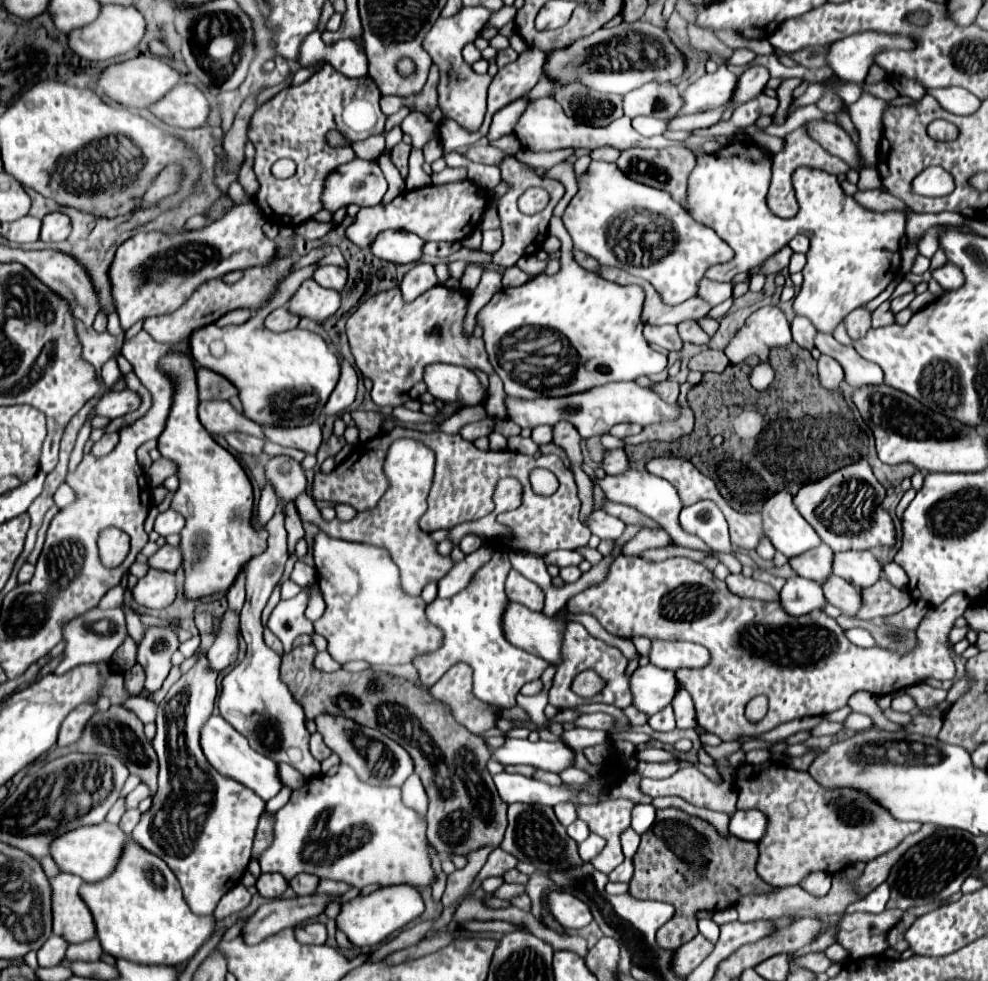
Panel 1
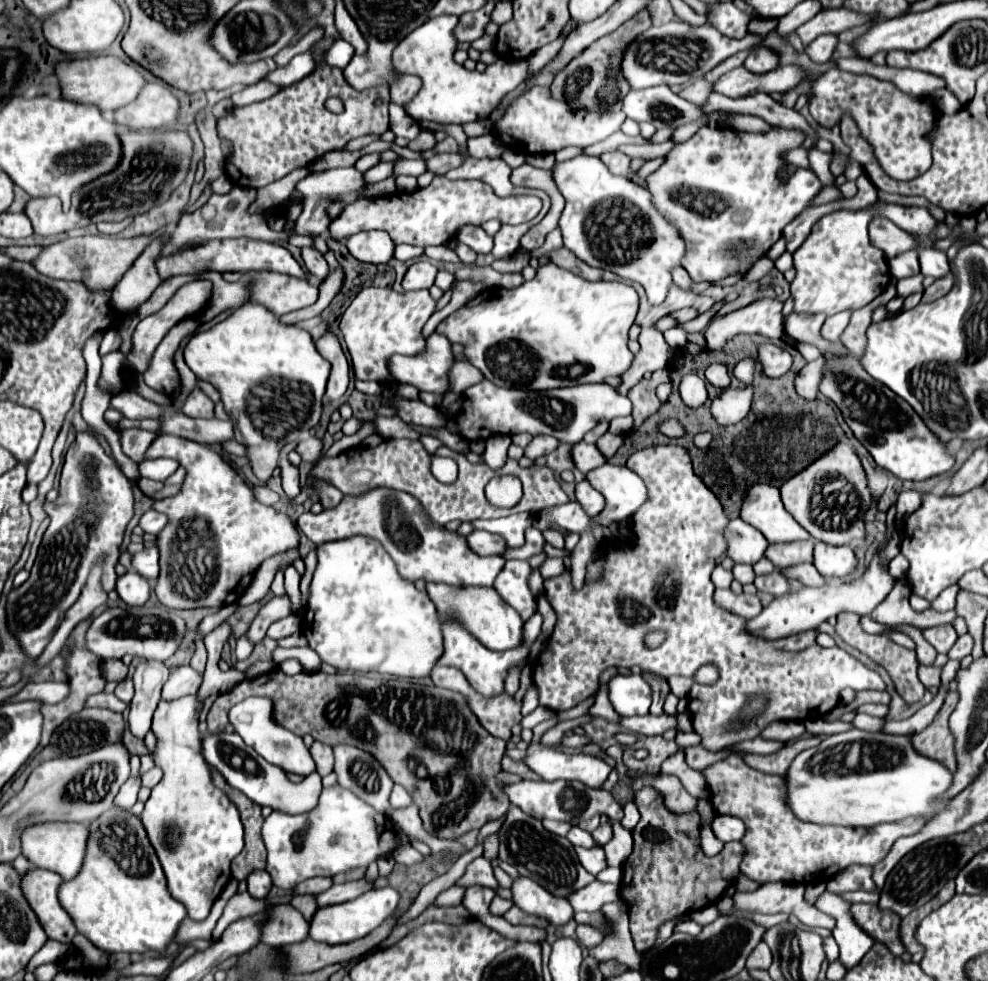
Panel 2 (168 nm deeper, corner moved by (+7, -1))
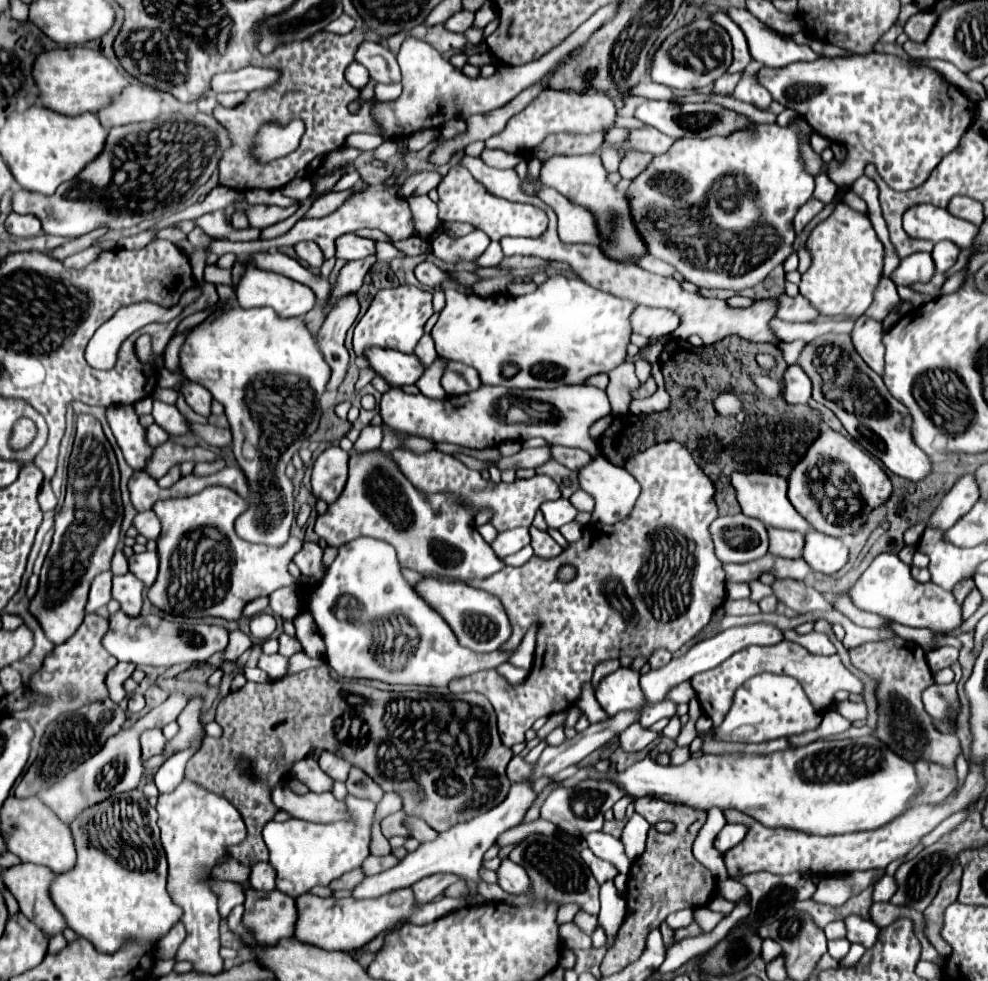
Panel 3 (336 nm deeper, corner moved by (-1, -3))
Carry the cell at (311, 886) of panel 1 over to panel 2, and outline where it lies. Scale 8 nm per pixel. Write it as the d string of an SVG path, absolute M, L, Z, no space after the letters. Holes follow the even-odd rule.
M310 878L310 880L304 880L302 884L298 884L294 888L294 892L296 894L318 894L318 892L324 892L330 886L332 886L330 878Z

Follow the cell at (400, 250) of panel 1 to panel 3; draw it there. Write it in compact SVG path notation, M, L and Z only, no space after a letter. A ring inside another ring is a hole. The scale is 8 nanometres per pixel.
M346 234L336 240L336 258L342 258L346 262L350 260L360 260L370 254L376 254L374 240L370 238L360 238L356 234Z

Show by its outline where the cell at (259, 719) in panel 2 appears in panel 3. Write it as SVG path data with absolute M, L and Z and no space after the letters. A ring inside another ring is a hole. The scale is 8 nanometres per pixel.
M304 758L302 762L296 762L292 766L292 776L298 778L300 782L304 782L308 786L310 792L316 792L316 794L322 794L322 792L332 792L332 784L334 780L330 776L326 776L318 762L314 758Z

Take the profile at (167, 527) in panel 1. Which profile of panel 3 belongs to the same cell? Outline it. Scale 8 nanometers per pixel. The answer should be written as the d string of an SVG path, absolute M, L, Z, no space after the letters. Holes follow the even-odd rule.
M146 510L146 512L138 512L134 516L134 528L146 536L148 540L156 540L160 536L160 522L158 522L158 516L152 512L152 510Z

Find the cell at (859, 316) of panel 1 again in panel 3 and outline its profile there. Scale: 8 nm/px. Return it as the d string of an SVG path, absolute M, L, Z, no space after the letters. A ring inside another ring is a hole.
M860 316L852 330L852 340L858 354L866 360L866 364L876 372L884 374L884 344L882 344L882 322Z

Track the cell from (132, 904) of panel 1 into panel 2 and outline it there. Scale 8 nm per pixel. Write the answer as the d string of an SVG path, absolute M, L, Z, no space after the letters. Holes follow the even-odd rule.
M114 808L108 810L108 812L104 812L102 818L98 818L96 822L90 824L90 844L88 844L88 852L86 852L86 866L82 866L82 872L80 872L74 880L62 884L62 888L60 888L60 892L58 892L58 898L60 898L60 904L66 908L66 912L70 912L70 916L72 916L72 920L74 920L78 932L84 934L94 946L98 946L98 948L104 950L104 952L128 952L128 954L160 952L160 954L162 954L162 952L166 952L168 946L174 942L178 928L180 928L182 920L186 918L186 908L184 908L178 900L174 900L172 894L168 892L164 870L162 870L160 862L158 862L158 856L156 856L152 844L148 842L148 836L146 836L146 832L144 832L140 820L138 820L136 816L132 816L130 812L114 812Z

